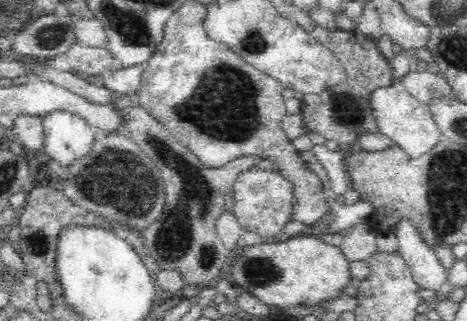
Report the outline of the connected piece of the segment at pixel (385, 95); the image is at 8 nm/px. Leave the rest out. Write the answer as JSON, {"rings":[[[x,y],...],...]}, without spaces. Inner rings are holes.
{"rings":[[[395,79],[390,86],[378,87],[373,90],[369,96],[369,103],[375,116],[378,131],[388,136],[412,159],[430,152],[438,142],[442,141],[443,134],[432,118],[429,107],[410,95],[400,79]]]}

